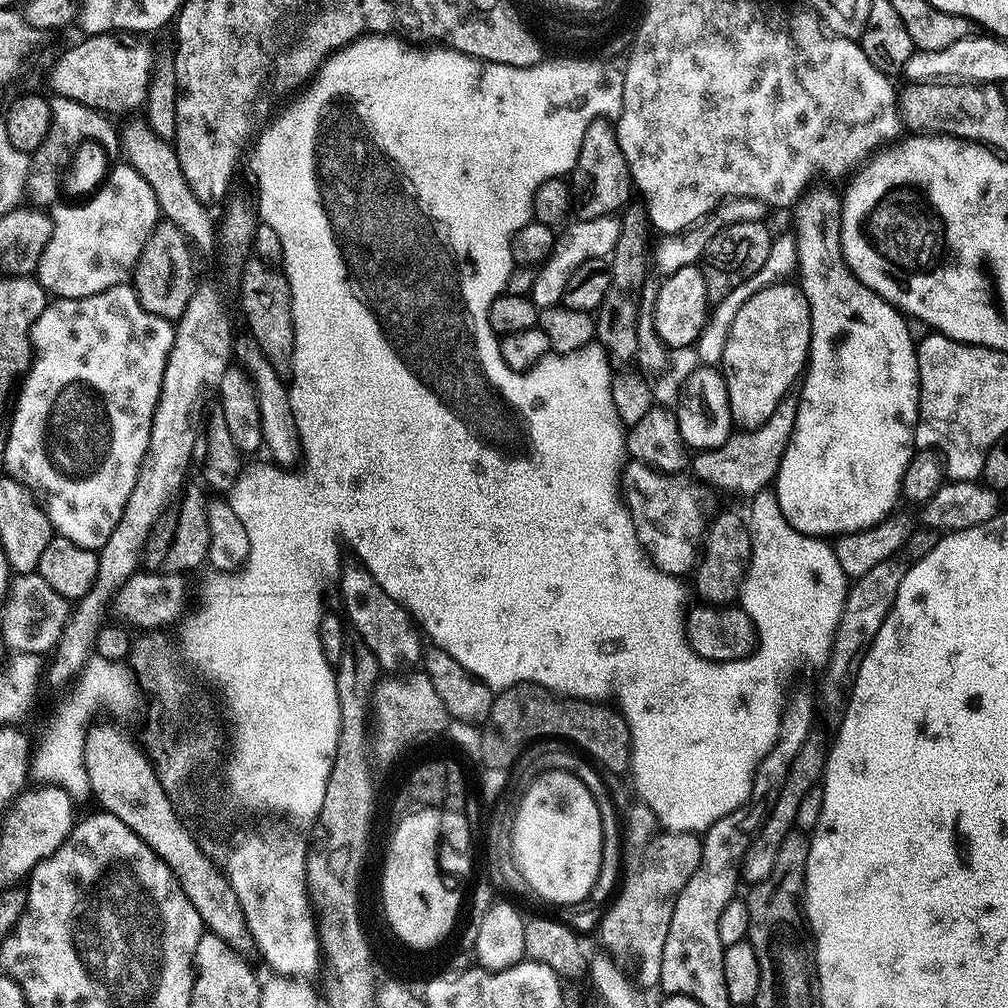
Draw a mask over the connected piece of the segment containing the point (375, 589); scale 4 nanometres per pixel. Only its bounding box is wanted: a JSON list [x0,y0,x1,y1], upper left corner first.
[338,566,422,674]

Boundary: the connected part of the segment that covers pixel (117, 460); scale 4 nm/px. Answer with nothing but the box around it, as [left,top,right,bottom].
[2,283,175,550]

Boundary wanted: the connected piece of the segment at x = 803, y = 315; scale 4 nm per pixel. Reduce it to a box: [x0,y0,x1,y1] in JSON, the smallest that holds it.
[719,282,811,429]

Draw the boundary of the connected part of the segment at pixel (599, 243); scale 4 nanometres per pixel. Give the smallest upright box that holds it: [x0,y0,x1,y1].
[530,215,621,310]

